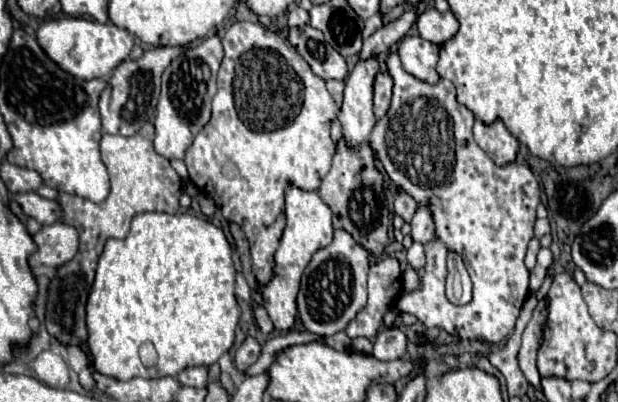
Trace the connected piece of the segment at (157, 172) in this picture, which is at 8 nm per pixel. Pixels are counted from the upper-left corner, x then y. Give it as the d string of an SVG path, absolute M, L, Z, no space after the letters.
M145 122L143 128L133 136L103 134L101 158L103 164L109 168L111 176L111 192L103 202L95 204L79 196L67 196L65 192L59 196L63 222L79 230L79 252L71 262L63 264L51 280L45 324L49 334L65 346L85 346L87 342L85 302L95 278L97 260L103 252L103 244L107 242L107 238L125 238L129 234L129 224L133 216L141 212L179 212L179 198L183 194L181 178L173 170L169 160L165 160L153 150L153 136L155 128L151 122Z

